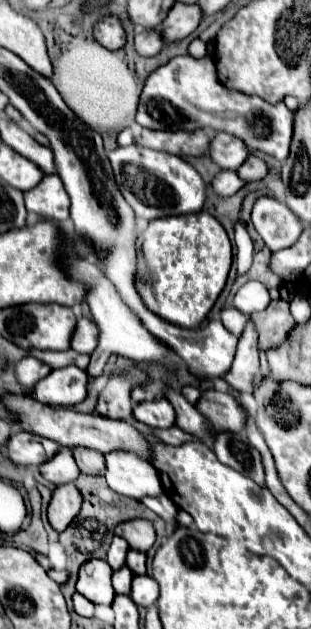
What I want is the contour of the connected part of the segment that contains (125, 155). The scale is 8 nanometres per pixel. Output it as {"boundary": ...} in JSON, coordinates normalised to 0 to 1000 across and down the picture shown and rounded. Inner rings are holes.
{"boundary":[[[441,231],[376,234],[350,243],[363,262],[370,288],[408,323],[428,329],[447,348],[511,348],[537,342],[633,339],[659,323],[666,294],[646,278],[576,246],[543,246],[531,240],[492,240]]]}

